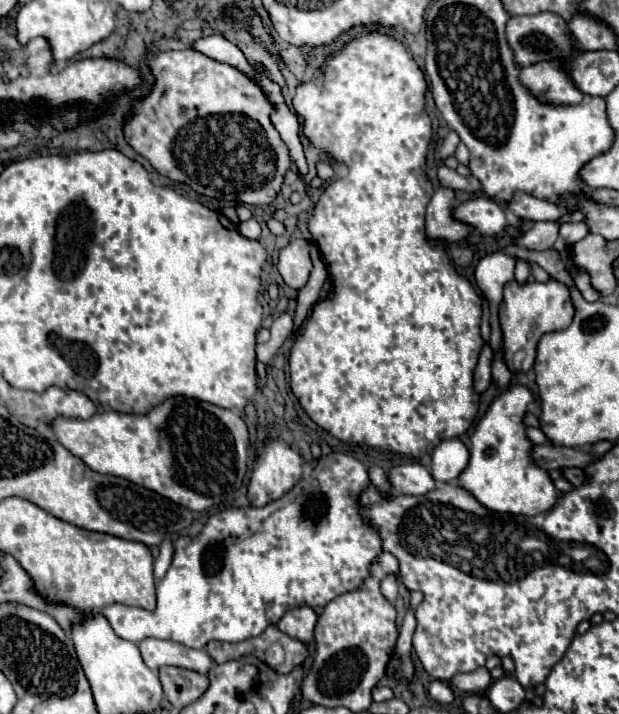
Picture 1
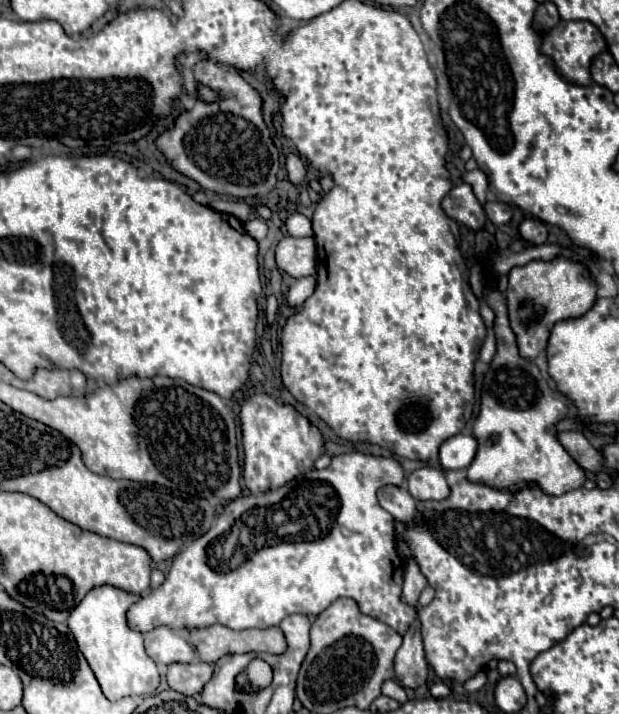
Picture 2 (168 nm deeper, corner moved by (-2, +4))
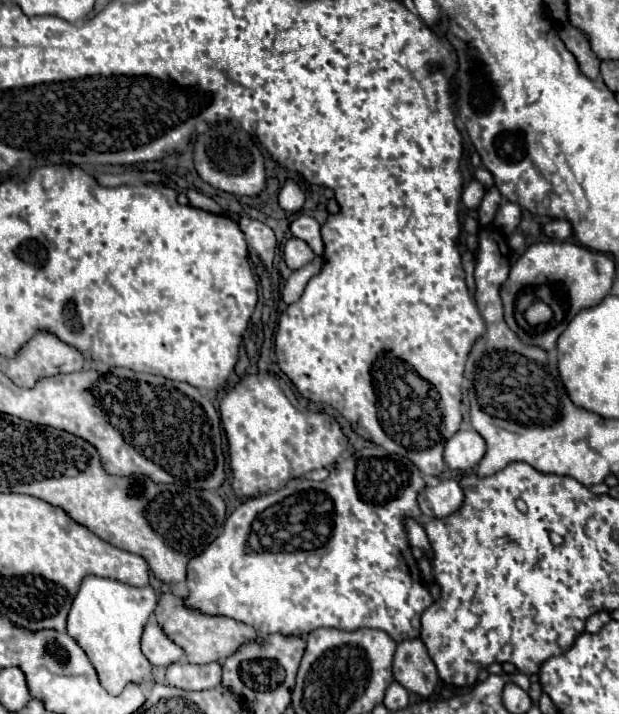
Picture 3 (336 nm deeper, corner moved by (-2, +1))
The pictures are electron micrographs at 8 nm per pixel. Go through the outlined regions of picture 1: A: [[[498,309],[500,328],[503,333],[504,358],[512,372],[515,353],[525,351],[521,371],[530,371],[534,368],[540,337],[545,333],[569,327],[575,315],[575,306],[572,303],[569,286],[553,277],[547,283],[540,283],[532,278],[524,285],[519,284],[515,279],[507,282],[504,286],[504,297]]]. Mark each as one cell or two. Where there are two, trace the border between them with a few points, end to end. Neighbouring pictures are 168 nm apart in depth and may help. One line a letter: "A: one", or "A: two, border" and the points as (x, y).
A: one

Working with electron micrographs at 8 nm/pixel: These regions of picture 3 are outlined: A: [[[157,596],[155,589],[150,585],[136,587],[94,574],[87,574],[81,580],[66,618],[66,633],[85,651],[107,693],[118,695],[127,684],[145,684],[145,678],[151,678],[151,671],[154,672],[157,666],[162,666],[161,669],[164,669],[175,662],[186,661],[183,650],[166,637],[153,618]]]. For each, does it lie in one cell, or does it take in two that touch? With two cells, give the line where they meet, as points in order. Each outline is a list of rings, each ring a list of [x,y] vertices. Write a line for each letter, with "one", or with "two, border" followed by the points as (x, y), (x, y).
A: two, border (152, 618), (143, 626), (139, 645), (140, 650), (154, 668)

